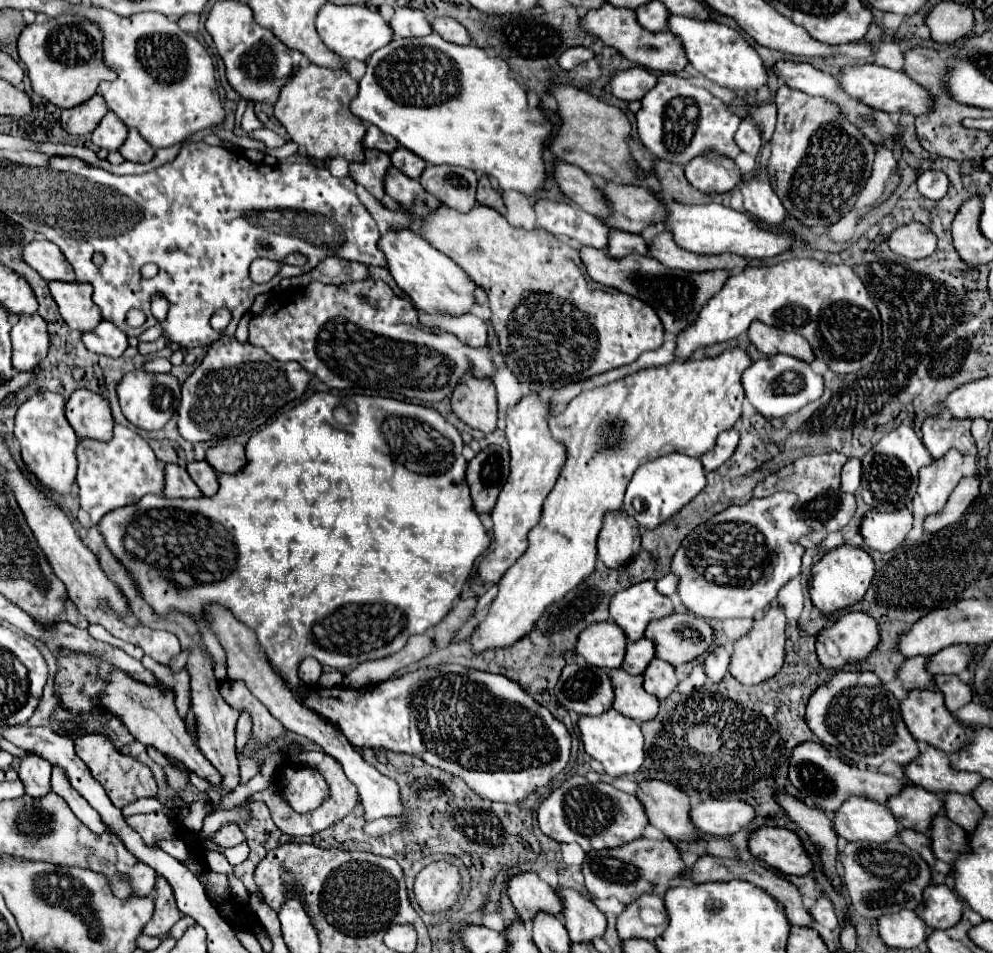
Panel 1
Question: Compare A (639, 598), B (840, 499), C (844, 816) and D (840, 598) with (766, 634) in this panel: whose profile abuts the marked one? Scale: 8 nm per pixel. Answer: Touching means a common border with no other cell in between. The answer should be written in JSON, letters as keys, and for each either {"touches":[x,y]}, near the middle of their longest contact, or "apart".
{"A":"apart","B":"apart","C":"apart","D":"apart"}

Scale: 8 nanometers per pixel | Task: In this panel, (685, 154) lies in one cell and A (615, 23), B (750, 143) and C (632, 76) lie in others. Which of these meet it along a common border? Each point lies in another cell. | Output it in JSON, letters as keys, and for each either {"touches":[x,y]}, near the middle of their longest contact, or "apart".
{"A":{"touches":[671,73]},"B":{"touches":[734,135]},"C":{"touches":[652,89]}}

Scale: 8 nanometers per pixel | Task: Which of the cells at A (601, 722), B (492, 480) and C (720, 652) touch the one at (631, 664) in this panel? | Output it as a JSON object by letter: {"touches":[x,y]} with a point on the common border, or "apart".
{"A":"apart","B":"apart","C":"apart"}

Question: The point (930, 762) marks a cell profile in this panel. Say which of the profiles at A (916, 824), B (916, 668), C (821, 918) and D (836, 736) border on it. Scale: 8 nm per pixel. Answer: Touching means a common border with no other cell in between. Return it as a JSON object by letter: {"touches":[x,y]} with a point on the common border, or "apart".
{"A":{"touches":[925,788]},"B":"apart","C":"apart","D":{"touches":[914,757]}}

